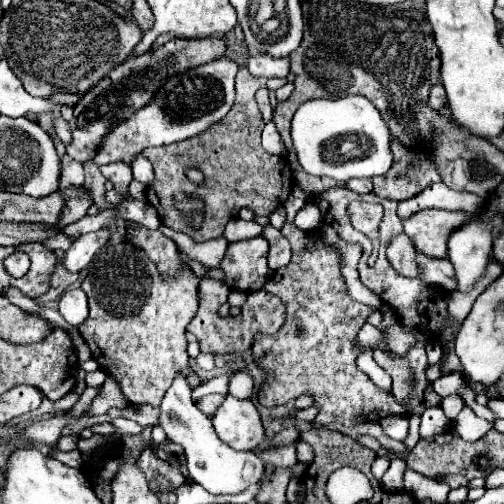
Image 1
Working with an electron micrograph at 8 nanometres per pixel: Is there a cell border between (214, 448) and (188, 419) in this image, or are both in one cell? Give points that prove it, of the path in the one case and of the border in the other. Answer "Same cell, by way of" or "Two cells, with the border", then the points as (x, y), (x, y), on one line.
Same cell, by way of (200, 434)

